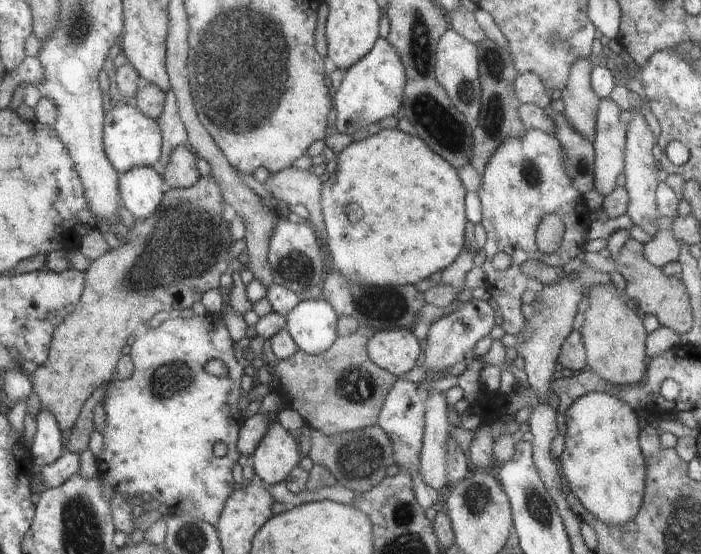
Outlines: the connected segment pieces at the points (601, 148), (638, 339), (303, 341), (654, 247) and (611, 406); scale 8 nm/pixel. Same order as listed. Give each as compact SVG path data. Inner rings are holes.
M602 99L596 118L596 136L593 142L595 153L594 189L606 197L610 192L619 189L617 178L625 171L626 125L620 120L620 111L614 100Z
M617 277L604 286L591 287L586 293L586 322L580 329L587 358L587 369L598 374L601 380L614 386L628 386L628 382L640 382L646 372L646 330L634 310L630 310L620 298L623 287Z
M323 298L302 301L285 317L285 328L299 350L308 355L322 355L336 340L336 314Z
M663 218L658 220L657 234L652 240L644 245L644 256L652 264L664 267L669 262L678 262L680 256L680 245L672 236L672 222L675 218Z
M590 393L576 400L565 413L566 433L564 452L559 457L562 472L566 476L566 491L574 494L585 510L592 512L606 526L623 527L632 522L634 514L644 502L646 472L645 456L641 448L642 416L620 397L609 393Z

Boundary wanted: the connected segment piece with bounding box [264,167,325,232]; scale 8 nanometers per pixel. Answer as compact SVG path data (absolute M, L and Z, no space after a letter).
M286 168L282 172L276 172L267 176L265 184L268 192L281 204L301 204L310 213L308 222L314 224L320 232L324 232L324 220L322 219L321 192L322 182L312 172L312 169L300 170L298 168Z

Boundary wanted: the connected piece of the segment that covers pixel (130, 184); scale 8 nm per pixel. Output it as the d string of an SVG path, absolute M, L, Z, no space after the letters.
M134 168L128 174L121 174L123 205L134 214L135 220L144 220L158 210L163 198L162 184L163 180L153 168Z

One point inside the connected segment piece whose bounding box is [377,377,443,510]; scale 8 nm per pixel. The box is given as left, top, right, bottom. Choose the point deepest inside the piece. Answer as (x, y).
(402, 417)

